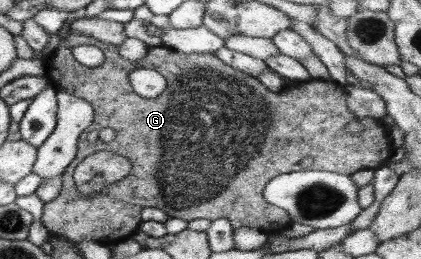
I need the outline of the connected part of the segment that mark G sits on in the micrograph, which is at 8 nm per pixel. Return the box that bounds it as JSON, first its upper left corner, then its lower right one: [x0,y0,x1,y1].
[40,28,395,243]

